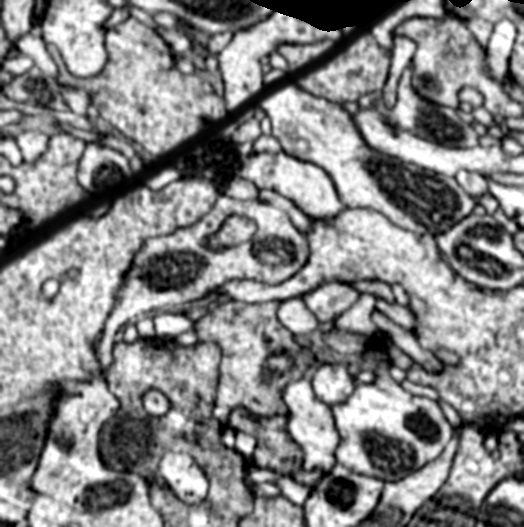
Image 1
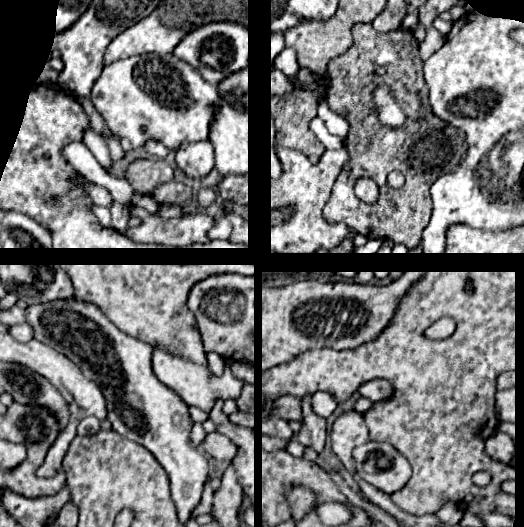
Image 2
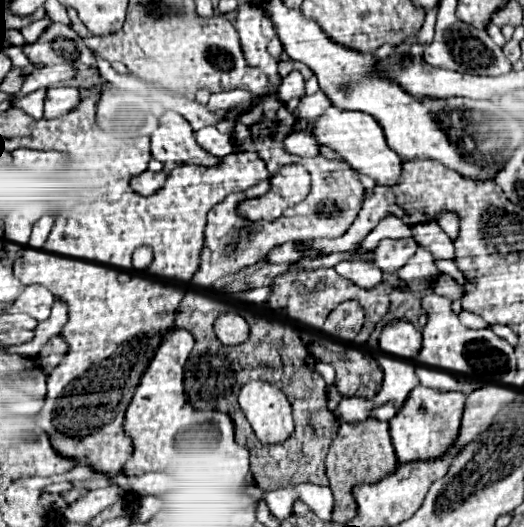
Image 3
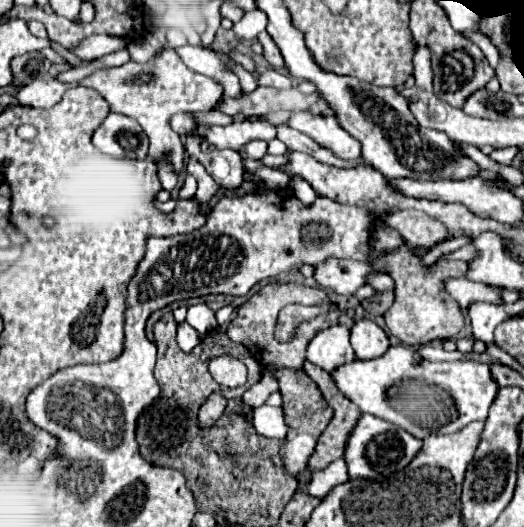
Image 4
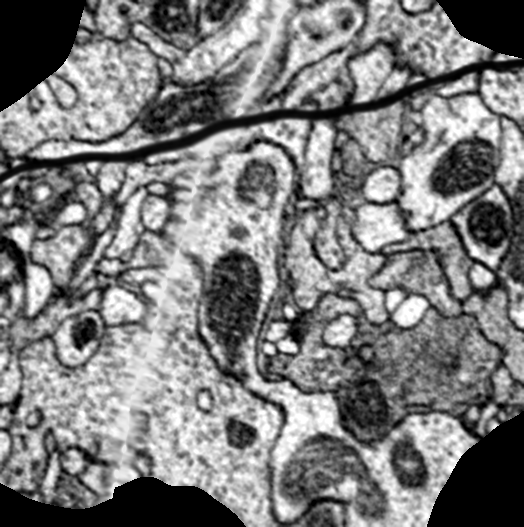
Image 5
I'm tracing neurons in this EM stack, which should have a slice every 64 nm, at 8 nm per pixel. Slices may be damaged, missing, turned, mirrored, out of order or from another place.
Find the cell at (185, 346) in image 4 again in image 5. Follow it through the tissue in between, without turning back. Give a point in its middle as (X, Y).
(288, 344)

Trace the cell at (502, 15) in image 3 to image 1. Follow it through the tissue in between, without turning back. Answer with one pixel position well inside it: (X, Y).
(470, 96)

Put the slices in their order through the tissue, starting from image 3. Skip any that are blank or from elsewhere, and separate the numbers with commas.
3, 1, 2, 5, 4

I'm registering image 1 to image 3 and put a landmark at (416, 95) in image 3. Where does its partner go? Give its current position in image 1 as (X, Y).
(370, 155)

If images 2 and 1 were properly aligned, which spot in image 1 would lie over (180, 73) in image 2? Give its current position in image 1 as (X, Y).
(369, 462)

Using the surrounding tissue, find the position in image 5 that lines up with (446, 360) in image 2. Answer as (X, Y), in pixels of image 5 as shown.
(173, 402)

